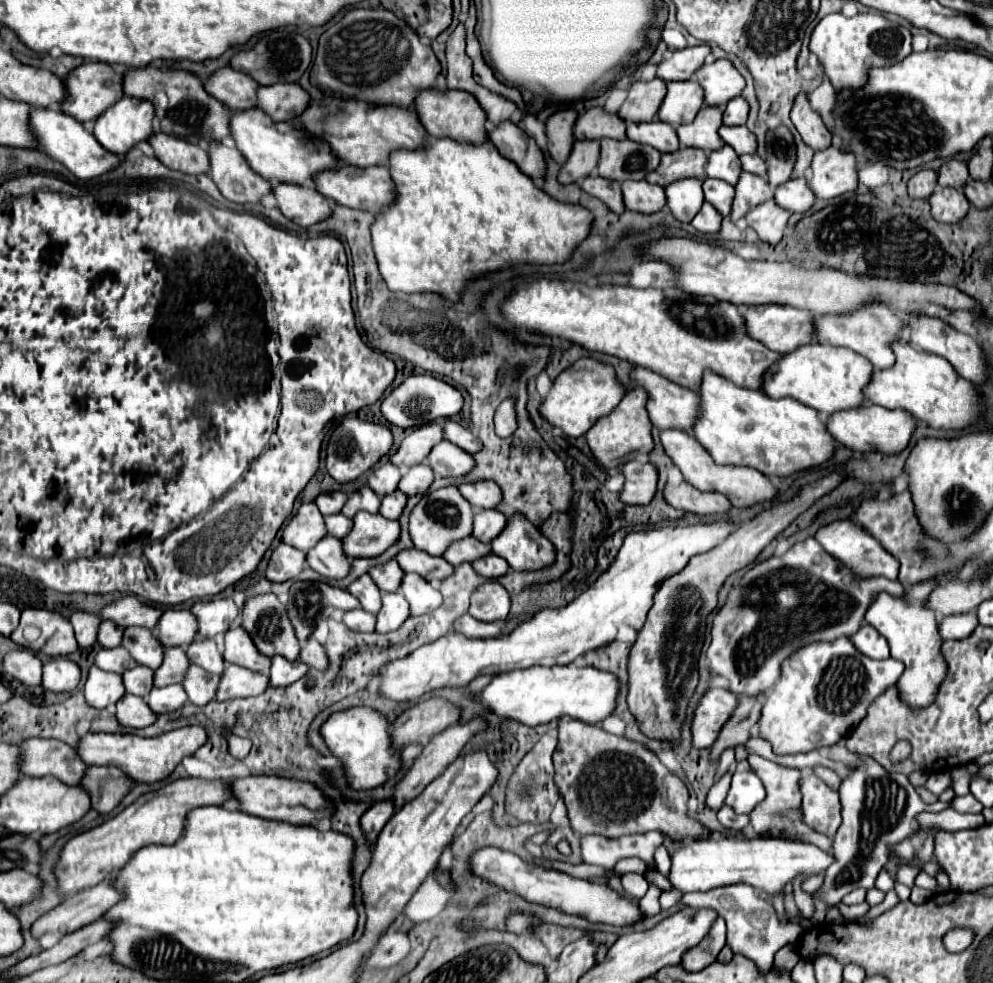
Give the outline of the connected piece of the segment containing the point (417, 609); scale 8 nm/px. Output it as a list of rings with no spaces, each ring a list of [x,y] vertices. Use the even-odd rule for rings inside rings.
[[[406,574],[400,590],[410,604],[412,616],[428,614],[442,604],[442,594],[438,592],[438,588],[434,588],[434,584],[430,584],[418,574]]]

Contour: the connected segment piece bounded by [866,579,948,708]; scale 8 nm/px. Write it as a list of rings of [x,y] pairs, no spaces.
[[[937,579],[920,582],[906,588],[902,598],[890,596],[886,592],[878,594],[866,612],[866,622],[872,624],[890,644],[892,658],[904,662],[904,674],[896,682],[900,700],[910,708],[926,708],[934,702],[940,682],[946,678],[948,664],[942,656],[942,636],[938,632],[938,620],[932,610],[926,610],[922,604],[928,594],[936,588]]]

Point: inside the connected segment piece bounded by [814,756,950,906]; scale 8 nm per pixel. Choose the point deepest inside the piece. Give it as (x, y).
(879, 808)

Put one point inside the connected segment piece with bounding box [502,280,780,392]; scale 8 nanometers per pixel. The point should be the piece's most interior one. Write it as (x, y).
(679, 335)

